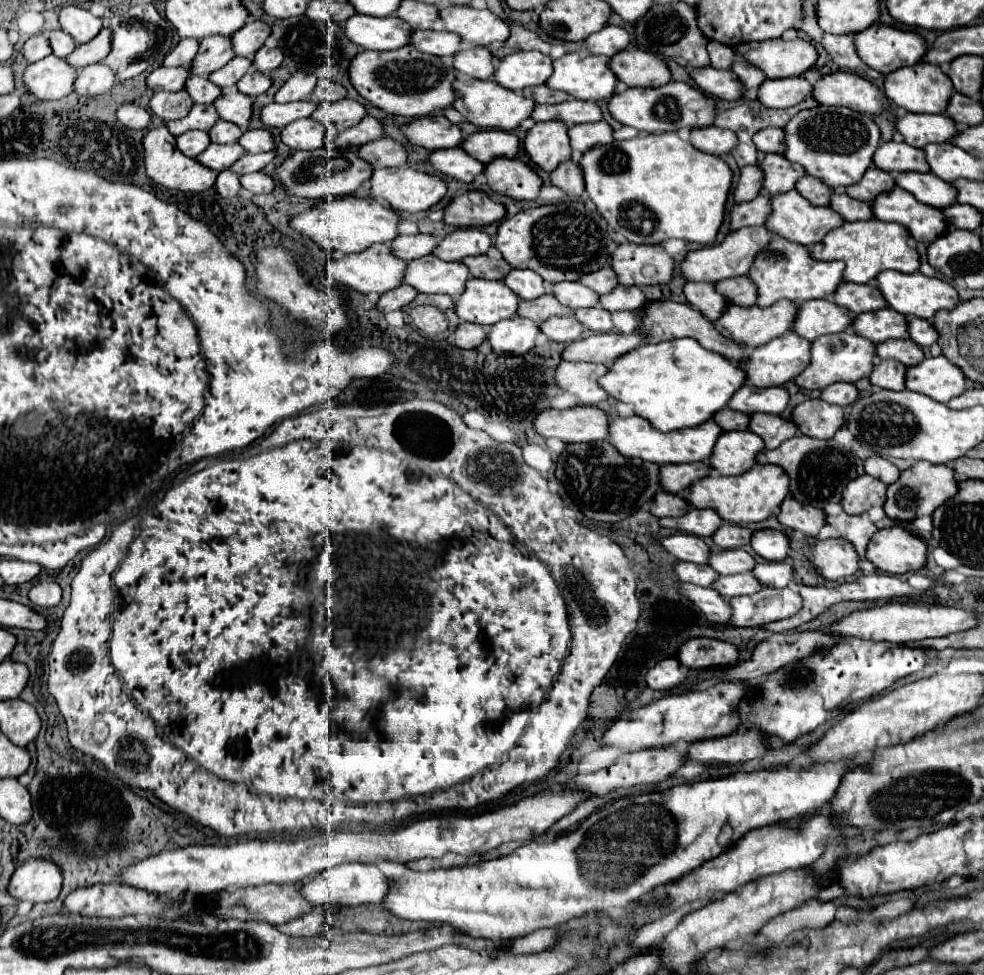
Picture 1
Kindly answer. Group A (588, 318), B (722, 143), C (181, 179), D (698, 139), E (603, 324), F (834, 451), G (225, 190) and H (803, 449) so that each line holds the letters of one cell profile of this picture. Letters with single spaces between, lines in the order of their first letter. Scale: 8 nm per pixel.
A E
B D
C
F H
G

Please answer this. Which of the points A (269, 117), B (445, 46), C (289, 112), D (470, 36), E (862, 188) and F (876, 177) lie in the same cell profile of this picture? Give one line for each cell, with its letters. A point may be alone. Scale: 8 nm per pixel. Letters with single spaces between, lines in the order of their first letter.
A C
B
D
E F

